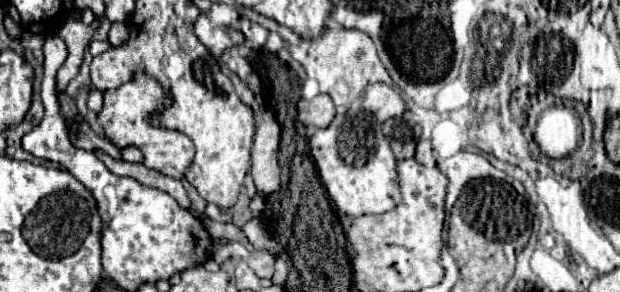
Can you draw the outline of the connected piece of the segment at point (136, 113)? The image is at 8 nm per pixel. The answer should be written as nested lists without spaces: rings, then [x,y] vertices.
[[[137,71],[127,83],[123,83],[121,87],[113,89],[113,91],[105,91],[105,103],[103,109],[97,115],[97,123],[103,127],[105,137],[119,149],[125,147],[137,147],[141,149],[143,157],[145,157],[145,165],[149,169],[161,171],[169,177],[175,179],[183,179],[185,171],[193,159],[195,147],[191,143],[191,139],[179,131],[173,129],[165,129],[159,125],[151,125],[149,117],[163,113],[165,109],[169,109],[173,105],[171,95],[161,87],[161,83],[157,83],[157,79],[149,77],[143,71]]]

